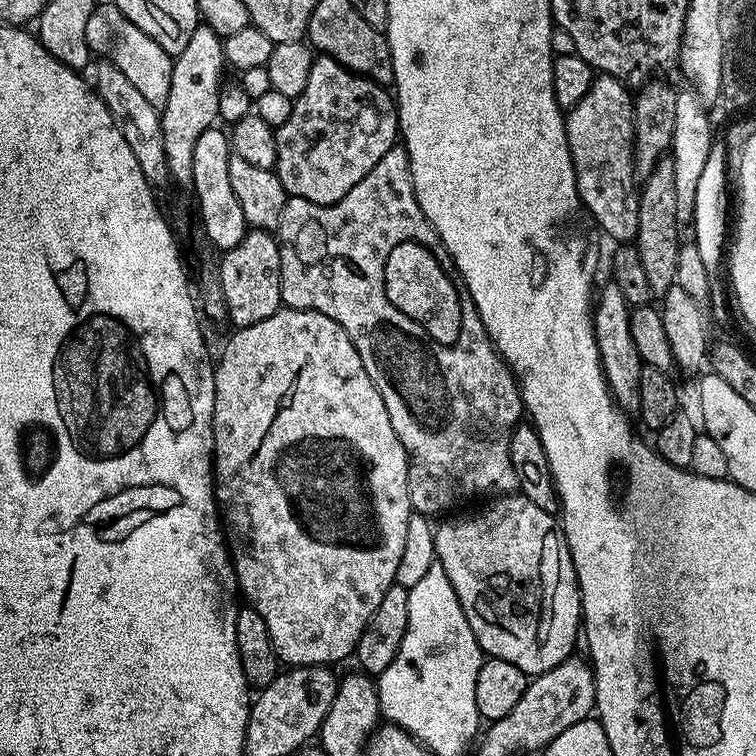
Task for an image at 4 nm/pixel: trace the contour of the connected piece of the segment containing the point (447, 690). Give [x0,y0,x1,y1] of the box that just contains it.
[376,563,486,752]

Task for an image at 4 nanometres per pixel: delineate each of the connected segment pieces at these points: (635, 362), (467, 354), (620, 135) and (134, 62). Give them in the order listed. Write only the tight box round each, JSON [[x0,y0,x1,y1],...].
[[592,283,644,414],[278,146,525,518],[564,75,638,243],[86,3,173,110]]

